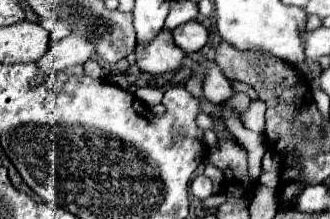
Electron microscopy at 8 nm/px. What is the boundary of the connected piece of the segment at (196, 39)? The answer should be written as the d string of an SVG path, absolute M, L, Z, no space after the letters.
M188 21L180 27L176 27L172 31L172 35L174 35L174 43L180 49L184 49L186 53L200 51L208 41L208 29L204 25L200 25L198 21Z

